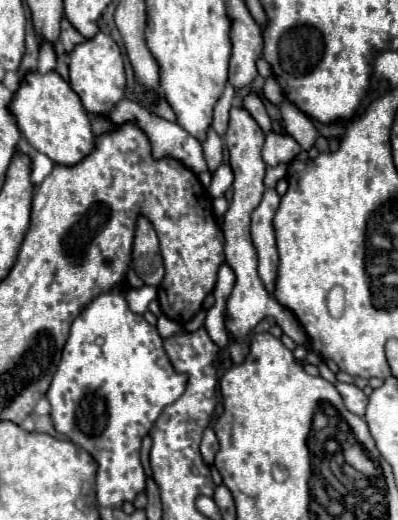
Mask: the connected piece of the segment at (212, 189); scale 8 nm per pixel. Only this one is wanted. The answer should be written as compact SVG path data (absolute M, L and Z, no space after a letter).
M220 165L218 171L212 175L212 183L210 183L210 187L208 187L210 197L216 199L216 197L224 195L226 189L230 189L232 179L234 179L234 177L232 177L232 169L230 169L230 165Z

